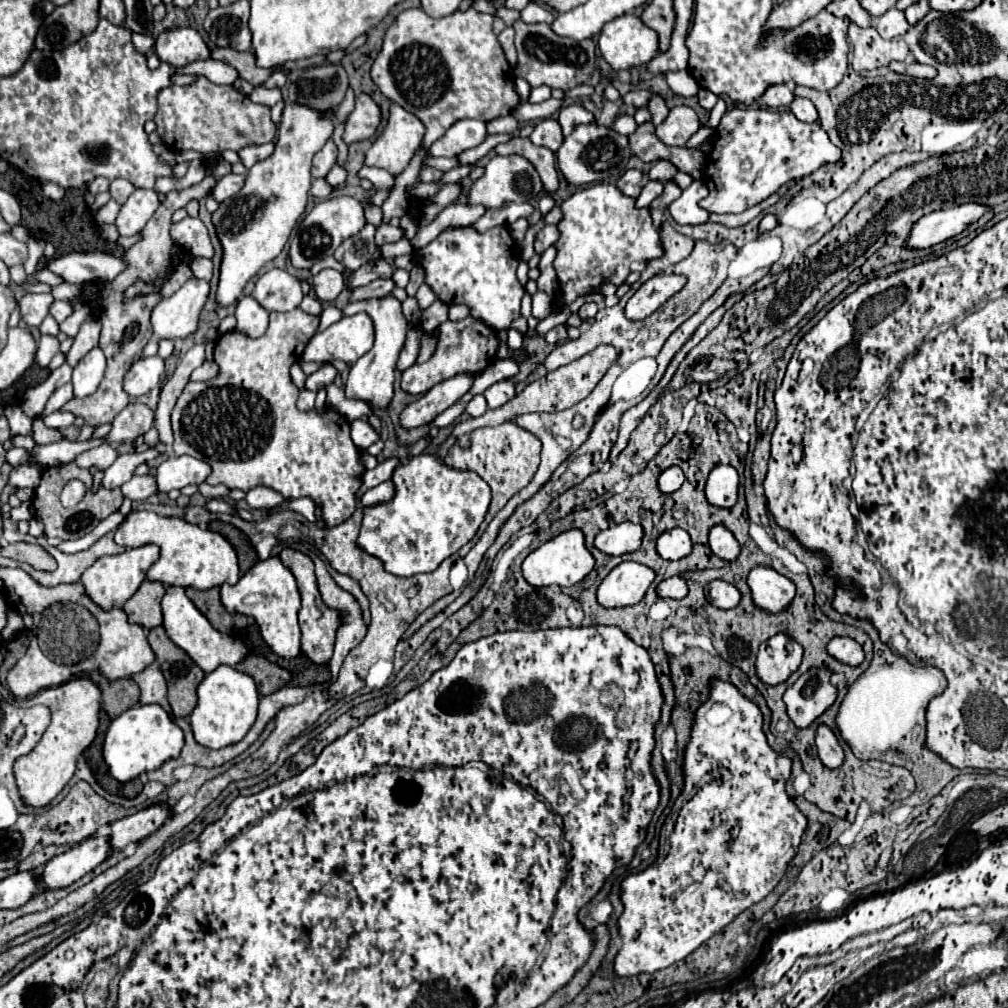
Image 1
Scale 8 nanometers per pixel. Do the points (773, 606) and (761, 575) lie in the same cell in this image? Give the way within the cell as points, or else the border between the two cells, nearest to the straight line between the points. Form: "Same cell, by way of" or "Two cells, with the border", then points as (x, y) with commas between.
Same cell, by way of (772, 605)

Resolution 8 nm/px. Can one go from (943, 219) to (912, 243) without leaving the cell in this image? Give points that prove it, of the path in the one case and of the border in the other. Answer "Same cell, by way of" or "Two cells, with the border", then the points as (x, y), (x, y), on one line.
Same cell, by way of (931, 224)

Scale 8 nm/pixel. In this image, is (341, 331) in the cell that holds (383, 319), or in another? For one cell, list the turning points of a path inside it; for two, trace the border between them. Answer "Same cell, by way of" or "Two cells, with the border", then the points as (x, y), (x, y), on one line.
Two cells, with the border (345, 315), (365, 312), (372, 319), (375, 330), (375, 342), (371, 350), (350, 366)

